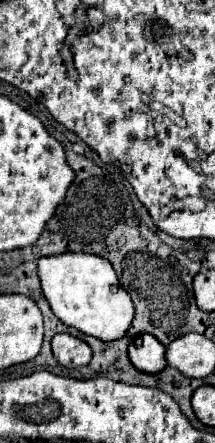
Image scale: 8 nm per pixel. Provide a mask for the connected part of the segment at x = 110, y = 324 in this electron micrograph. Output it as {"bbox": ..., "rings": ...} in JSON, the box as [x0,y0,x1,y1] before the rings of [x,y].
{"bbox":[38,252,134,342],"rings":[[[86,252],[44,256],[38,258],[38,278],[52,312],[66,326],[72,326],[82,334],[100,338],[104,342],[122,338],[130,328],[134,304],[130,296],[118,288],[118,276],[108,260]]]}

